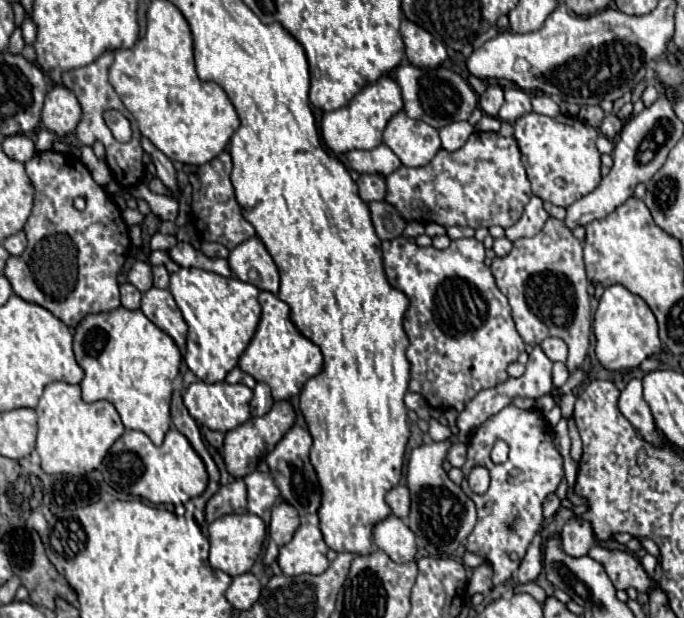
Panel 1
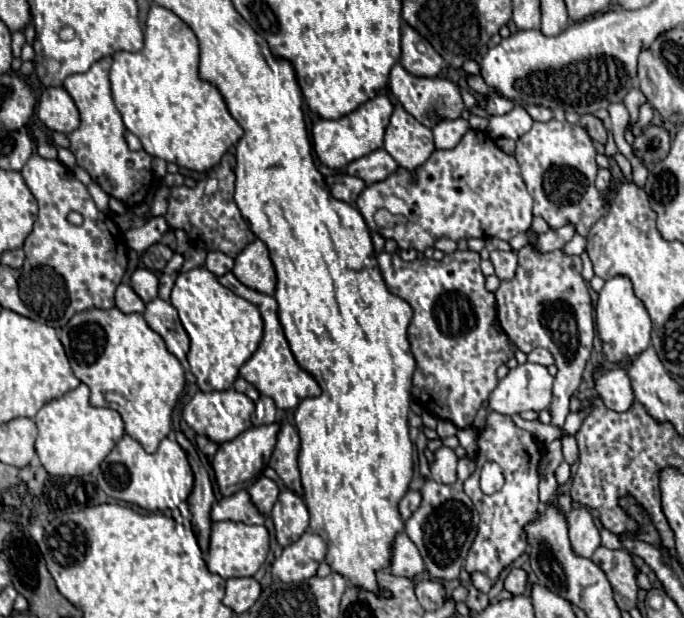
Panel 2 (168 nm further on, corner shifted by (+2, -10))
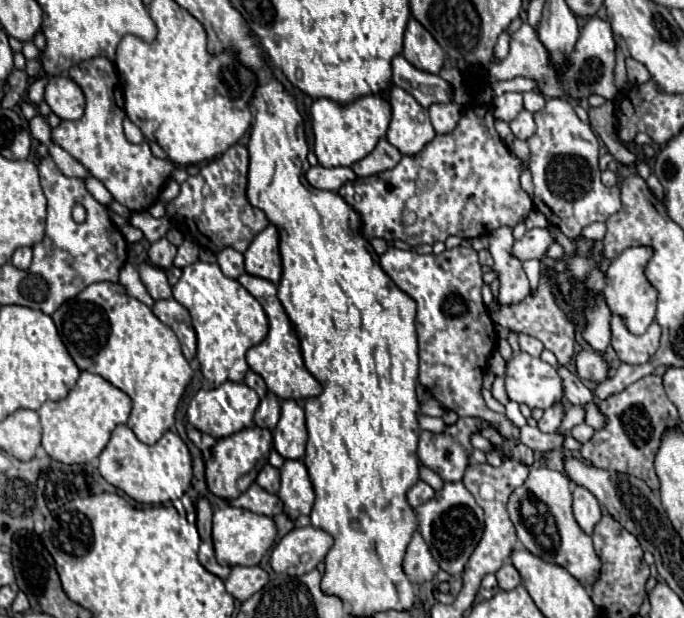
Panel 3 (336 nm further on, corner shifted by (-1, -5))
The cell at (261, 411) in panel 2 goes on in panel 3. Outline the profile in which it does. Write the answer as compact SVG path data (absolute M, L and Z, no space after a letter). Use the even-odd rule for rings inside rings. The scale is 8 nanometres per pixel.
M267 393L267 397L261 399L261 403L255 411L254 424L257 427L265 427L265 429L273 431L279 421L279 413L281 413L281 405L279 405L277 397L273 393Z

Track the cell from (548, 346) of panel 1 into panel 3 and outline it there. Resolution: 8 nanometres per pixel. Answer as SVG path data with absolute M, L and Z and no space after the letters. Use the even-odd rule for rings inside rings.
M519 335L519 345L521 345L521 349L523 351L527 351L529 355L533 355L533 357L539 357L541 353L543 353L543 343L539 341L539 339L535 339L535 337L529 337L529 335Z

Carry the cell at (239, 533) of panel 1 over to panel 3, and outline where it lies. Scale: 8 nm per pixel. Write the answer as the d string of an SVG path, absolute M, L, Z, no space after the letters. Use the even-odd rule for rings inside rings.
M225 507L213 513L213 543L215 543L215 557L219 565L235 567L235 565L259 565L263 555L269 551L277 535L275 523L271 517L257 515L245 509Z

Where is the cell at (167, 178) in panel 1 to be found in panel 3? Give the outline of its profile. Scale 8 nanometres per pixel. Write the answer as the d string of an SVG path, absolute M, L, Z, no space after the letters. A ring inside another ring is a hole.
M239 145L231 151L227 151L221 159L209 163L199 171L197 177L189 177L181 183L181 191L175 199L167 201L165 209L167 215L175 221L185 223L193 235L201 239L199 245L205 249L217 253L223 247L233 247L235 251L245 251L247 245L253 241L253 237L263 231L269 221L263 211L249 205L245 199L245 187L247 187L247 147ZM203 185L209 185L211 193L203 197Z

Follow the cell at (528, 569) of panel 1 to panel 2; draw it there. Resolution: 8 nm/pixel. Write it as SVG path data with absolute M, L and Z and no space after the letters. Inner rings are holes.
M512 568L508 572L508 576L504 578L504 588L510 592L510 594L524 594L526 590L526 572L522 568Z

